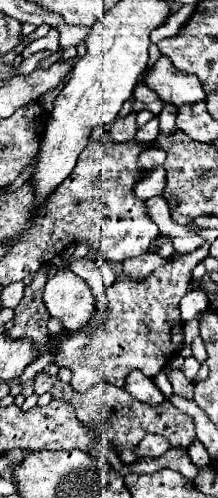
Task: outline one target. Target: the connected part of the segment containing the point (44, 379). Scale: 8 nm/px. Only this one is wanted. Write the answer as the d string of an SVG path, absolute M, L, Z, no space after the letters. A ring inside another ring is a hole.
M39 372L35 376L35 394L41 396L43 392L49 392L57 400L69 402L77 410L79 420L89 422L89 424L103 424L103 426L107 426L107 432L111 432L111 442L115 444L115 450L117 450L117 454L119 454L123 464L131 464L135 460L133 448L149 432L163 434L171 442L171 446L179 446L179 448L189 448L189 444L195 438L195 424L193 424L193 420L187 414L179 412L167 400L163 404L149 406L149 404L143 404L139 400L133 400L123 388L117 388L113 384L97 384L87 394L79 394L79 392L75 392L71 388L71 384L63 384L57 376Z

